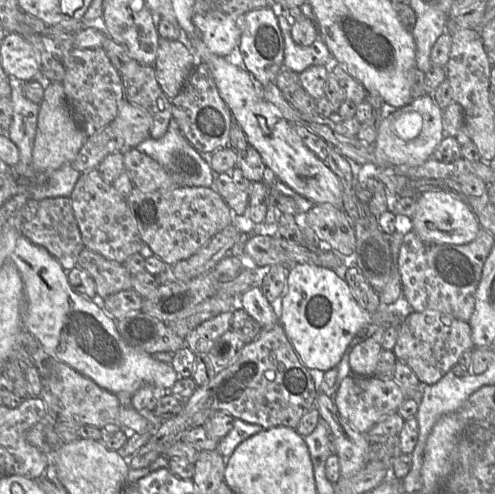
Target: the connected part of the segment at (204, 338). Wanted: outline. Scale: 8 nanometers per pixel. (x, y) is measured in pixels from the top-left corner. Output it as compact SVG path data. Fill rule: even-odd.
M227 311L204 321L194 328L185 338L185 345L195 355L209 354L217 340L229 329L233 312Z

